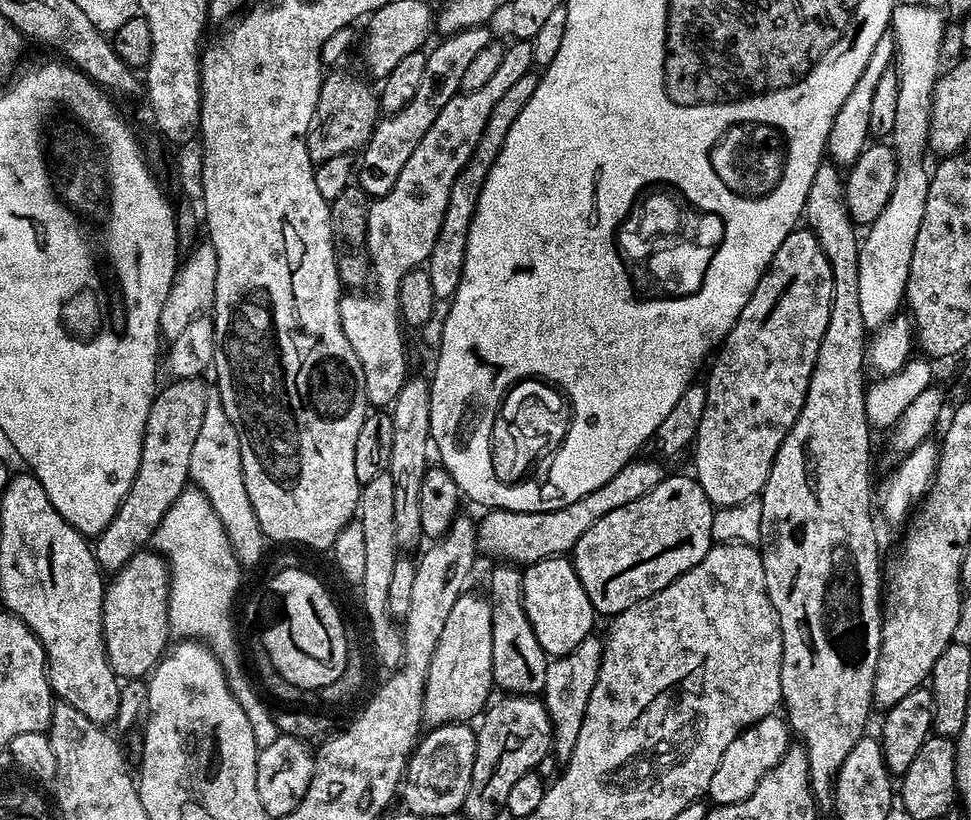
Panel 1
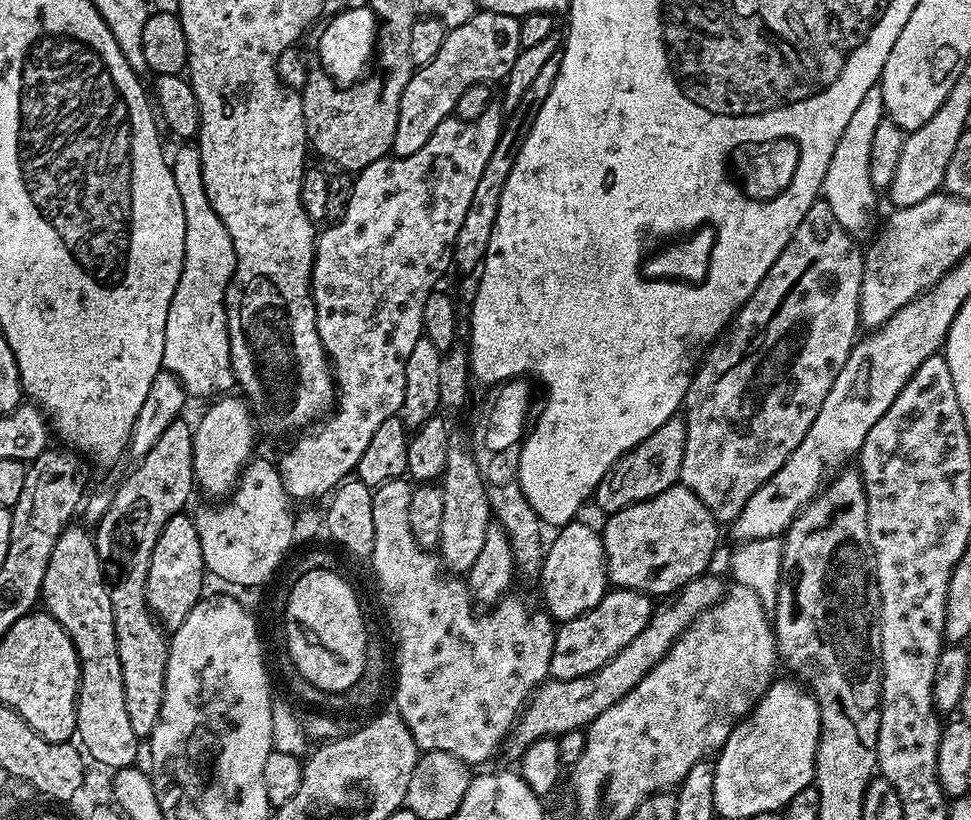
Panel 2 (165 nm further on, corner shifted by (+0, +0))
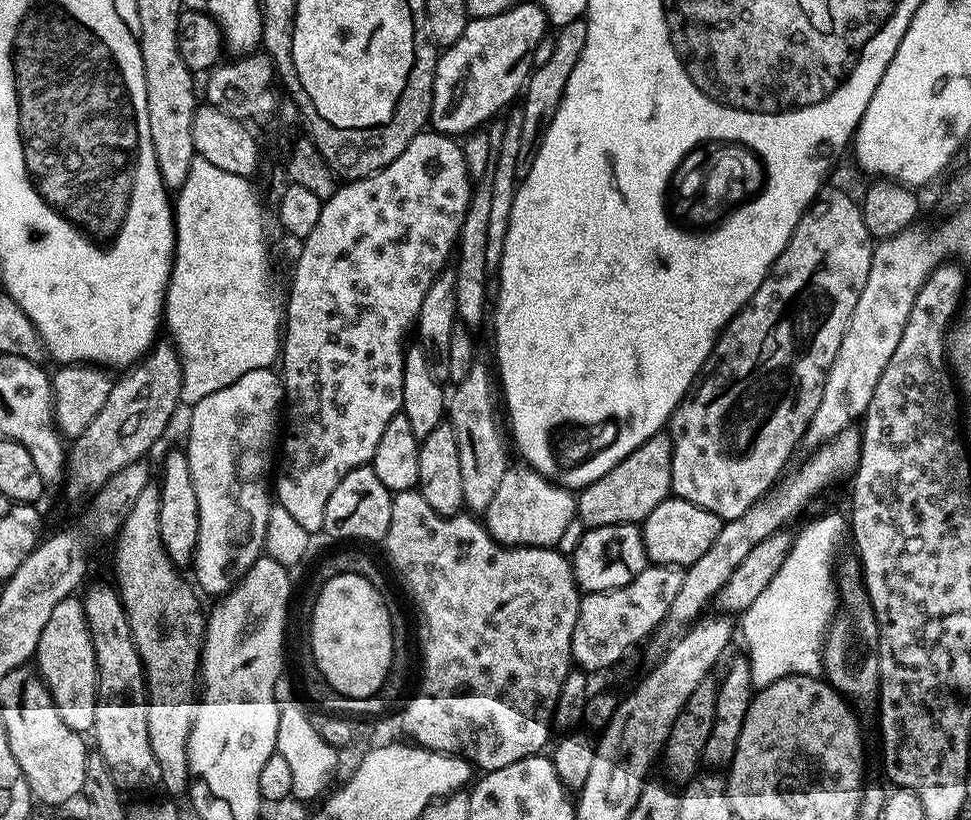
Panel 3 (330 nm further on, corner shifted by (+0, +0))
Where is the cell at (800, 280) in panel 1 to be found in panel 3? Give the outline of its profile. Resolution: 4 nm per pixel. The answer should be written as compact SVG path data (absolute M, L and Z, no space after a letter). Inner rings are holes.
M831 186L825 187L816 195L811 206L802 214L798 226L794 226L794 234L790 234L790 242L786 242L782 254L778 254L778 258L772 263L772 268L766 274L762 286L754 290L751 298L744 303L743 310L724 327L695 384L672 412L672 419L668 421L666 428L672 438L671 495L673 497L694 502L713 512L721 521L725 521L742 518L742 514L746 514L746 510L750 510L754 502L758 502L772 491L778 477L785 471L784 463L791 458L796 444L798 448L803 441L810 418L814 418L814 410L818 410L818 402L822 402L822 390L830 366L834 366L834 354L838 354L838 346L842 346L842 338L846 334L850 314L854 314L854 306L858 306L858 294L862 294L862 286L866 286L866 276L870 274L873 247L874 241L866 230L866 222L862 222L860 206L855 199L852 201L846 193L839 192Z

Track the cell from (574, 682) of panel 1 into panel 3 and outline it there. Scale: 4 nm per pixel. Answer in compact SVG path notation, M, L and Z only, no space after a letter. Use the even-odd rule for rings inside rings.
M649 563L642 574L638 574L626 586L615 588L609 592L590 592L580 597L580 613L578 622L574 622L574 638L572 639L572 659L583 671L595 674L599 668L612 668L635 644L649 639L657 626L664 621L670 610L670 602L674 602L685 569L678 564Z

